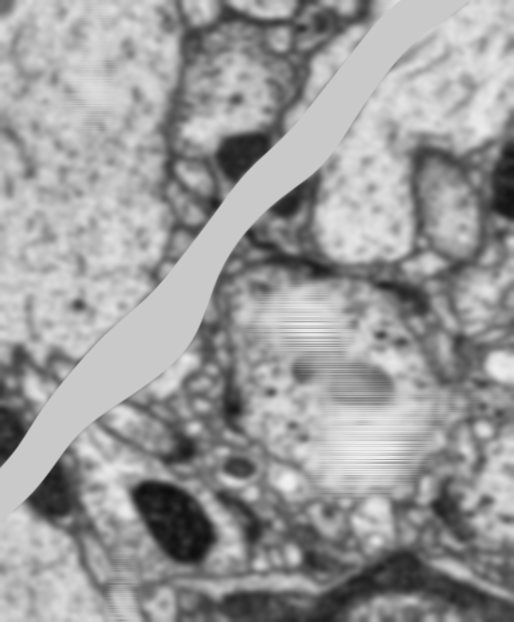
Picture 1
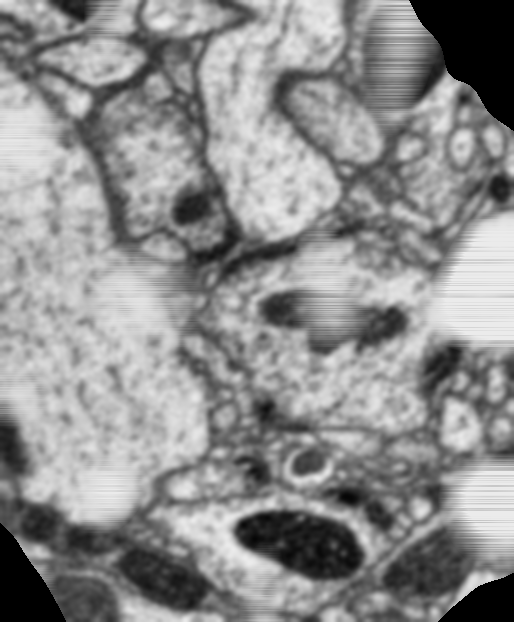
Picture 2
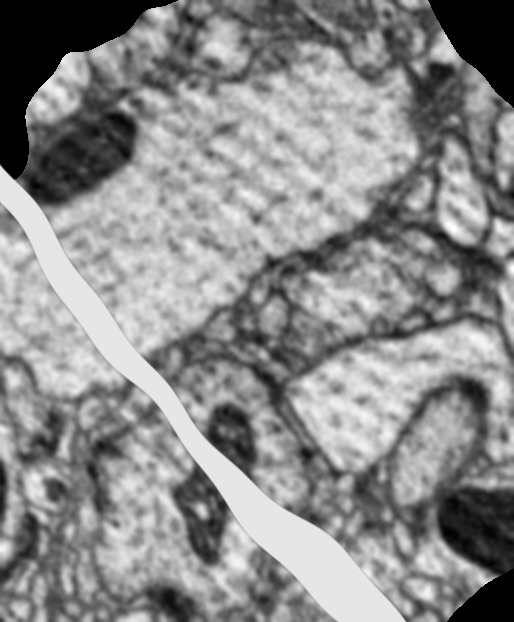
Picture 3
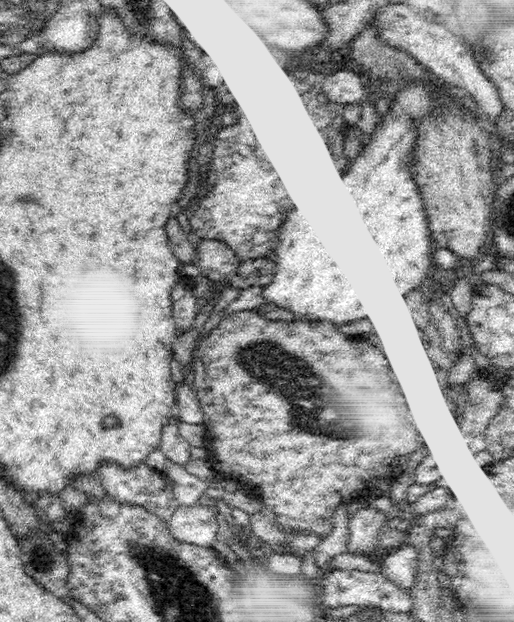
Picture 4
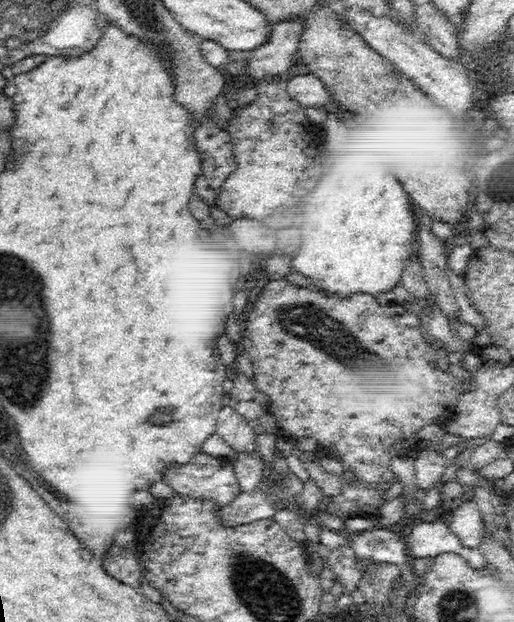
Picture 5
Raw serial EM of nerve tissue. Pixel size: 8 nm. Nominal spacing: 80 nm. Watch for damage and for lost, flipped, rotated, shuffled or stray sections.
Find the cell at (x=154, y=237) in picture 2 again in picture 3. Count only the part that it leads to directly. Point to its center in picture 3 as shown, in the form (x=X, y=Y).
(x=273, y=319)

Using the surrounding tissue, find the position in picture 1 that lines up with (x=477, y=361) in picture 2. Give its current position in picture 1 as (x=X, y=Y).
(x=421, y=466)

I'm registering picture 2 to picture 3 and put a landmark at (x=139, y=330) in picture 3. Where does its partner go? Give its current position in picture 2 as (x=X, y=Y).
(x=173, y=387)

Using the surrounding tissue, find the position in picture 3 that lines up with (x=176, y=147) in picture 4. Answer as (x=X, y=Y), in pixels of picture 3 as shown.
(x=333, y=218)

